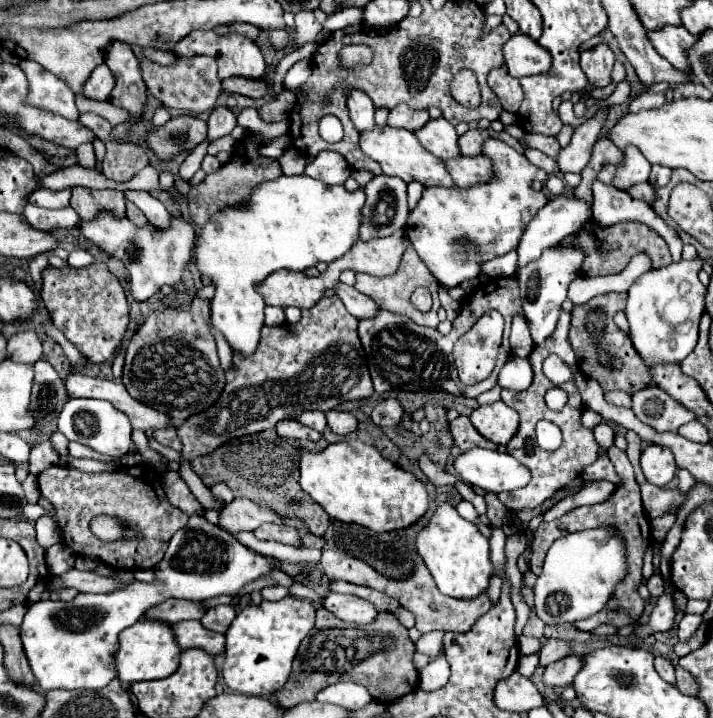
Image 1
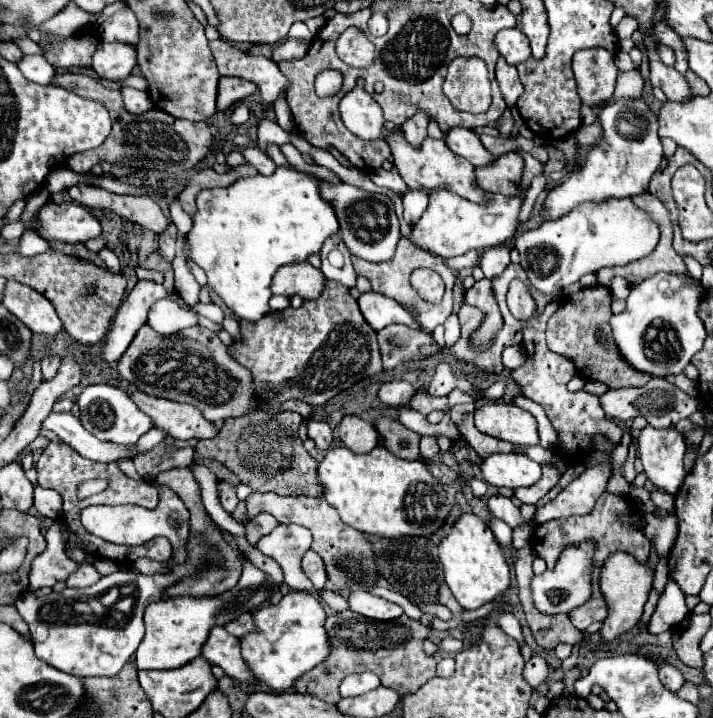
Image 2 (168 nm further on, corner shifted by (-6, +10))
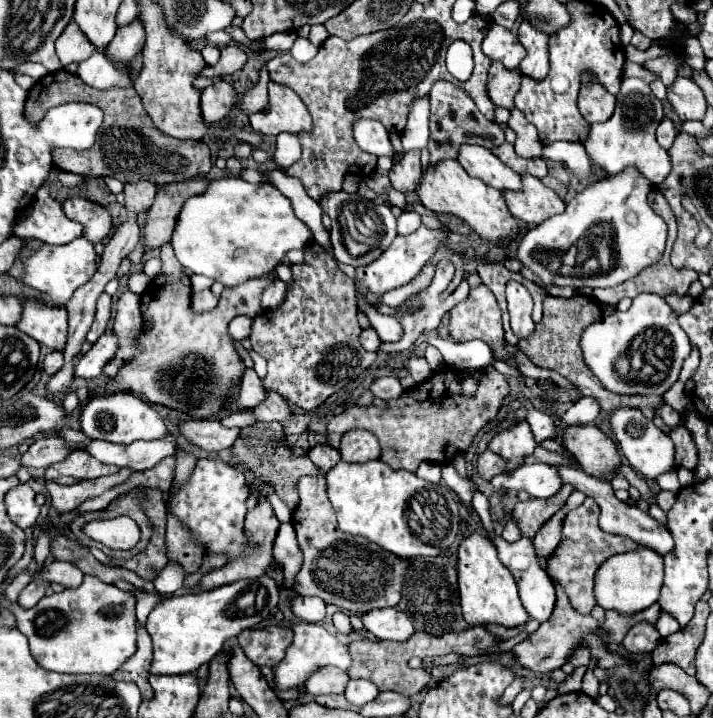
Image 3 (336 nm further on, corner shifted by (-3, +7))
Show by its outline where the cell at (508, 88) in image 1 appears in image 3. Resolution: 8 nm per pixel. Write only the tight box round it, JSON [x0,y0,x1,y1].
[487,62,521,108]

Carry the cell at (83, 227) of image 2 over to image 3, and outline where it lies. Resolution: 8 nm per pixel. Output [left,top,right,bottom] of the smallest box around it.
[63,196,113,244]

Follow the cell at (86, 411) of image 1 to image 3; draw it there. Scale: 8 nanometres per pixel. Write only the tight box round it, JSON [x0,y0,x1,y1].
[81,392,167,444]

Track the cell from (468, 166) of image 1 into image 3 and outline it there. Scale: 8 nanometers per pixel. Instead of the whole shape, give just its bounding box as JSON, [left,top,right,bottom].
[503,176,565,226]

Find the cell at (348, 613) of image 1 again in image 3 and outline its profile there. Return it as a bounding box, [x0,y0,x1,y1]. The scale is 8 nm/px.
[363,608,415,642]

